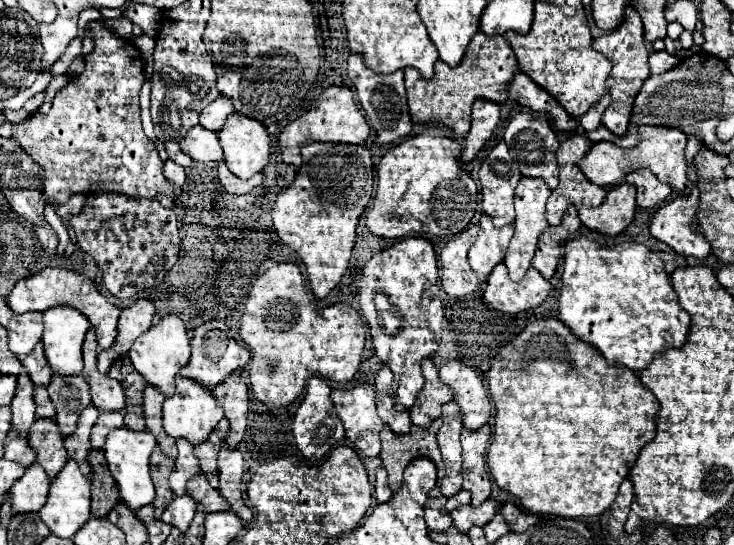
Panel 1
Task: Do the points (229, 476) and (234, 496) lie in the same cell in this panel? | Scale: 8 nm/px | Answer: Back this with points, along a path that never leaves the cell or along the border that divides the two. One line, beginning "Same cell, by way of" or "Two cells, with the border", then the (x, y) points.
Same cell, by way of (222, 481)

